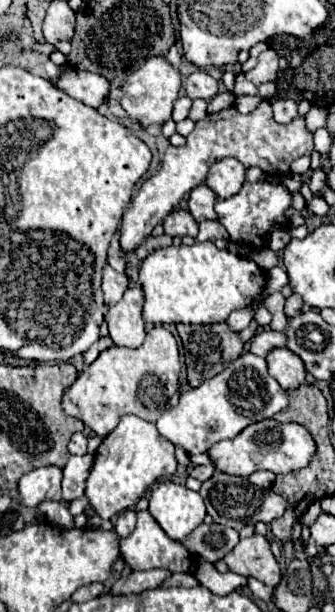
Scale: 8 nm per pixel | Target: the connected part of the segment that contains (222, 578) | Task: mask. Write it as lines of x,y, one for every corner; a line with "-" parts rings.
200,564
198,572
196,572
196,580
208,588
212,594
218,594
218,588
228,588
230,592
238,586
244,586
246,584
246,578
242,576
236,576
236,574
220,574
212,564

